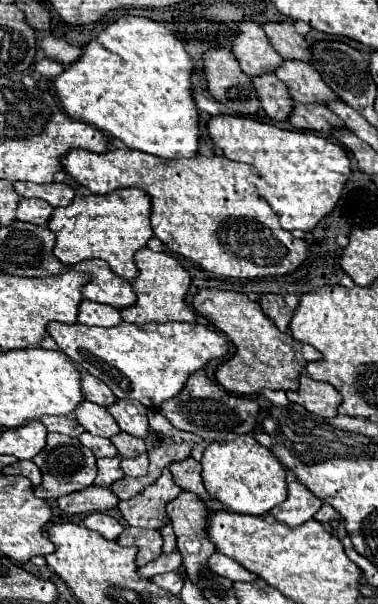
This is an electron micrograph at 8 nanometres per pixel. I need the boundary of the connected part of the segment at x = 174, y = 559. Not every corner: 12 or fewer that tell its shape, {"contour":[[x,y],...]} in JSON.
{"contour":[[180,551],[160,555],[140,567],[138,573],[150,579],[158,573],[176,571],[182,565]]}

